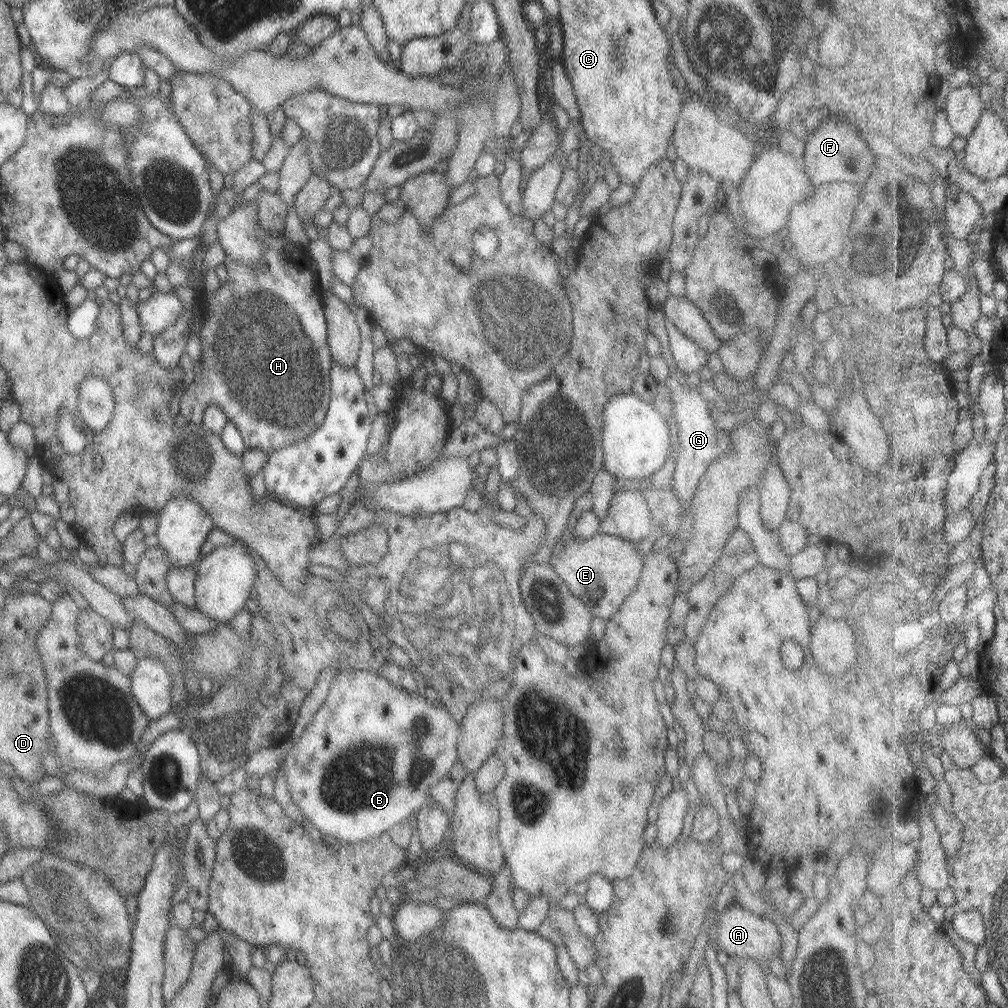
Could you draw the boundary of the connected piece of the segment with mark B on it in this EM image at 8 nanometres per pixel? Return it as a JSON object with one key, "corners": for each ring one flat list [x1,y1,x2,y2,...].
{"corners":[[346,668,337,670,336,675,331,680,327,697,323,700,321,707,315,712,311,722,305,726,299,738,292,740,291,748,285,752,282,765,285,773,285,783,287,792,293,804,300,811,308,825,319,832,321,837,333,838,335,842,359,843,374,839,382,835,389,827,403,821,413,812,417,812,423,804,426,804,425,797,428,795,428,788,435,782,439,782,451,773,451,768,456,763,456,738,458,725,453,720,443,720,439,712,435,712,429,701,418,694,411,694,403,691,400,687,391,685,388,680,381,675,369,670,359,670]]}

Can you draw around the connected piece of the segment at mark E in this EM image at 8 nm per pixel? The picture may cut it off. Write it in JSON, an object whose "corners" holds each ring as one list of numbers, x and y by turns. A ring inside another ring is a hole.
{"corners":[[597,532,588,539,566,540,549,564,569,592,586,604,590,615,606,621,636,587,643,561,637,555,635,543]]}

